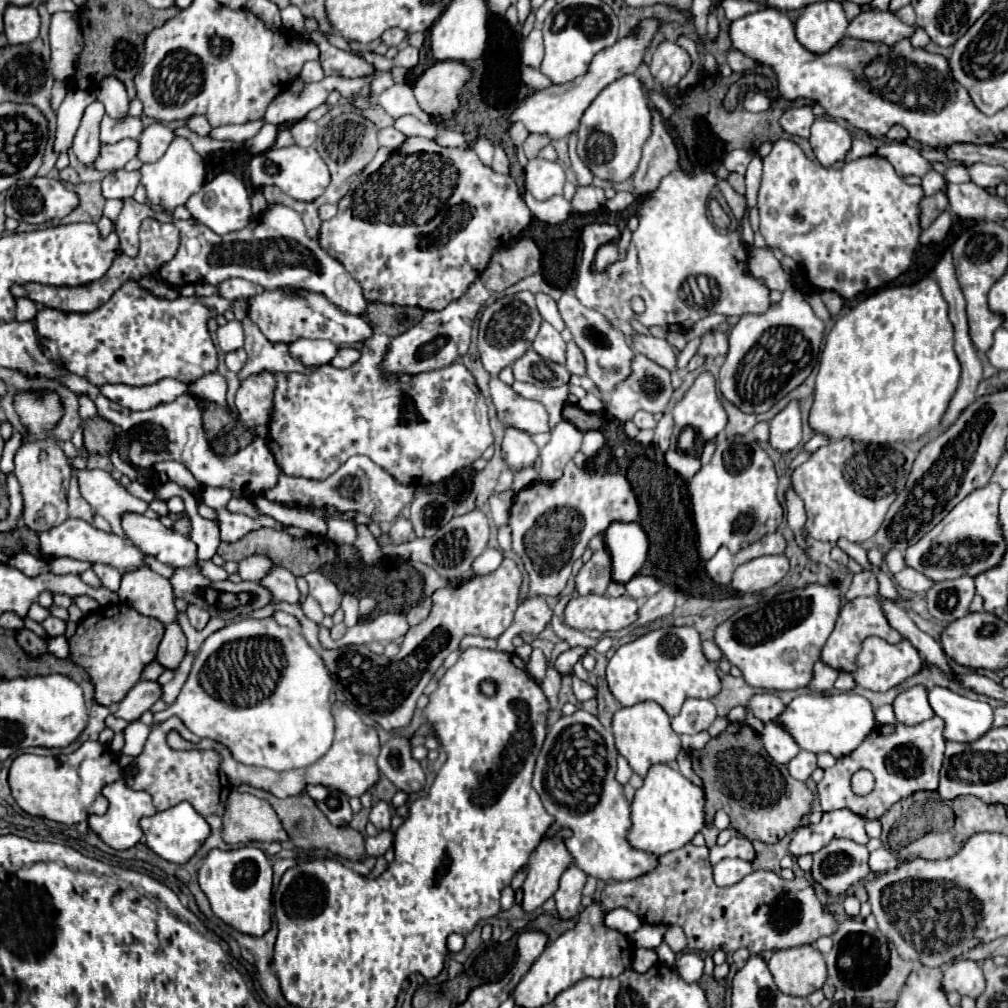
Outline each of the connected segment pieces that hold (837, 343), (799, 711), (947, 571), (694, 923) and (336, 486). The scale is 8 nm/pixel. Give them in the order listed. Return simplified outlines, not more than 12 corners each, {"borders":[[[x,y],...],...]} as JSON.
{"borders":[[[936,280],[830,330],[808,424],[912,442],[958,382]],[[854,692],[796,696],[776,718],[800,750],[850,754],[876,726]],[[1000,484],[966,496],[904,552],[934,582],[994,568]],[[706,846],[602,890],[688,950],[760,954],[838,928],[810,880],[712,880]],[[368,456],[326,480],[280,470],[264,496],[298,508],[362,512],[392,522],[416,488]]]}

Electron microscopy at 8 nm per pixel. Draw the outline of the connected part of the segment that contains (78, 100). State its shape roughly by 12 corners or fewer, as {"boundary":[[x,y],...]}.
{"boundary":[[68,90],[58,108],[54,150],[70,148],[90,90]]}

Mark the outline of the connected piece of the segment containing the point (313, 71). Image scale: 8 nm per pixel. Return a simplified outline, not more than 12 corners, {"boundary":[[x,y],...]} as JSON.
{"boundary":[[306,62],[300,78],[320,82],[324,78],[320,62]]}

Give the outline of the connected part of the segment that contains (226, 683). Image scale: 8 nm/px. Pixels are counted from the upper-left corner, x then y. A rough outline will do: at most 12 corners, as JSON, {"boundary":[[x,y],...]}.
{"boundary":[[296,628],[210,634],[174,704],[242,764],[332,746],[330,674]]}

